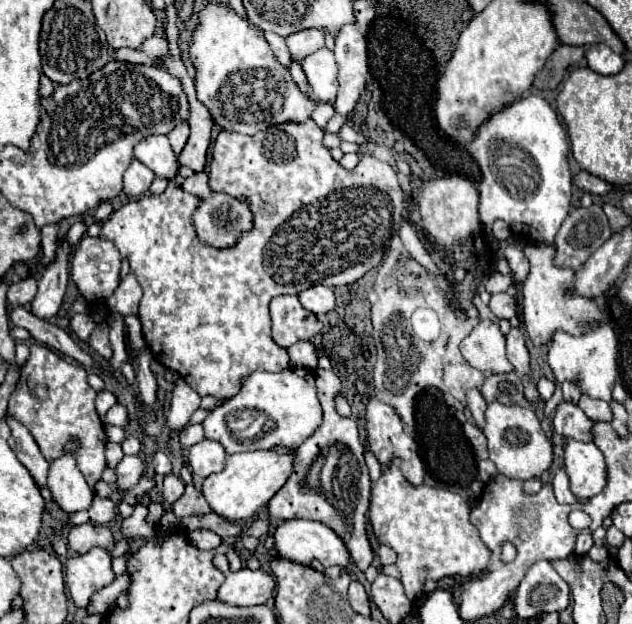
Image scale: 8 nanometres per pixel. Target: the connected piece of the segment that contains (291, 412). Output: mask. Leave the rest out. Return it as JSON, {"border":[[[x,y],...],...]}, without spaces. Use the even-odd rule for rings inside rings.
{"border":[[[288,368],[284,372],[254,372],[242,390],[212,410],[202,422],[206,438],[218,440],[228,454],[246,450],[266,450],[274,444],[296,450],[312,436],[322,422],[322,406],[316,394],[314,372],[304,368]]]}

